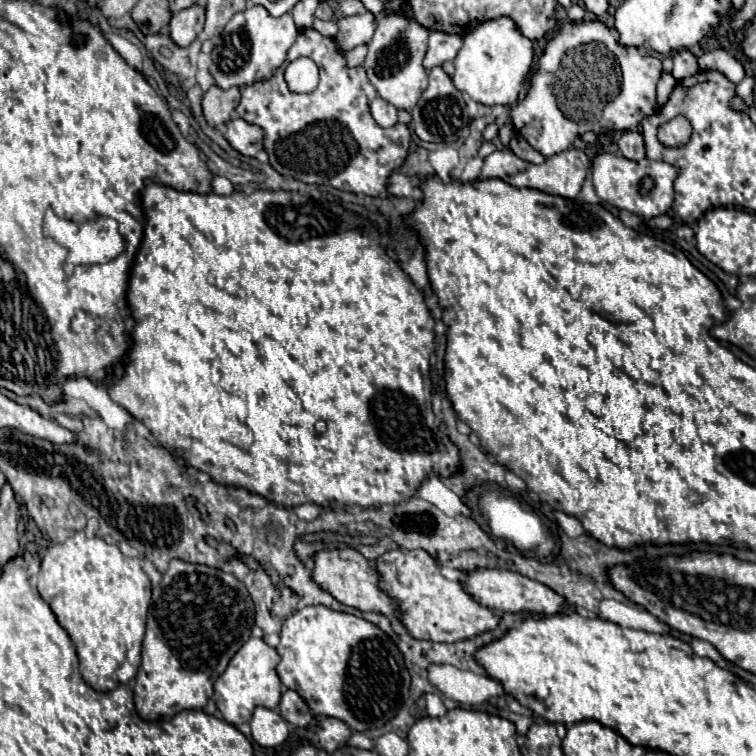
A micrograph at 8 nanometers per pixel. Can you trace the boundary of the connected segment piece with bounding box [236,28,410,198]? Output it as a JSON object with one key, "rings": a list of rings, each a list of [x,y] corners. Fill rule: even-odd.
{"rings":[[[308,28],[300,30],[296,42],[288,50],[286,62],[272,80],[242,88],[242,100],[236,112],[240,118],[264,128],[264,148],[272,168],[280,174],[306,184],[328,184],[338,190],[388,198],[386,180],[408,156],[410,130],[402,124],[386,130],[380,128],[370,114],[370,102],[376,96],[378,92],[366,78],[364,68],[348,68],[336,42]],[[294,56],[314,60],[320,70],[320,82],[312,94],[294,94],[286,86],[284,70]],[[330,124],[340,124],[342,132],[338,128],[330,130]]]}

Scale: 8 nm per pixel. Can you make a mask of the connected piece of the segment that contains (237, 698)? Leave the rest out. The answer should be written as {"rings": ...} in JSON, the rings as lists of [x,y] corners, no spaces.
{"rings":[[[250,638],[230,660],[224,674],[214,682],[214,700],[218,710],[222,712],[228,724],[244,724],[250,722],[252,712],[256,706],[276,708],[282,694],[282,682],[276,674],[276,666],[280,662],[278,652],[268,646],[262,638]]]}

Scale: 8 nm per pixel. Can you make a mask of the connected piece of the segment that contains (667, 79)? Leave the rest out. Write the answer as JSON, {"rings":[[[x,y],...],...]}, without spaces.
{"rings":[[[664,72],[664,74],[660,76],[660,80],[658,80],[658,86],[656,86],[656,108],[658,108],[658,110],[668,102],[668,98],[670,98],[674,86],[676,86],[676,78],[674,78],[672,74],[666,74],[666,72]]]}

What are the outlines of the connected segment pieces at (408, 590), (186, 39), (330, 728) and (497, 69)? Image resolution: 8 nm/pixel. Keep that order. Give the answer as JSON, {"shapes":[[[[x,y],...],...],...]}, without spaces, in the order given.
{"shapes":[[[[392,550],[376,560],[376,570],[382,574],[382,586],[394,596],[402,608],[402,624],[414,638],[432,642],[460,642],[494,630],[500,624],[500,614],[476,602],[460,582],[450,582],[440,574],[440,564],[426,550]]],[[[192,6],[186,10],[180,10],[178,14],[172,16],[168,24],[168,34],[178,46],[188,46],[204,28],[204,8]]],[[[322,718],[318,724],[318,742],[326,752],[334,752],[350,738],[350,728],[338,718]]],[[[506,16],[488,20],[476,26],[462,38],[462,48],[454,58],[454,86],[468,94],[472,100],[494,106],[494,104],[512,104],[518,100],[524,76],[532,68],[534,48],[526,36],[520,36],[520,30]]]]}

